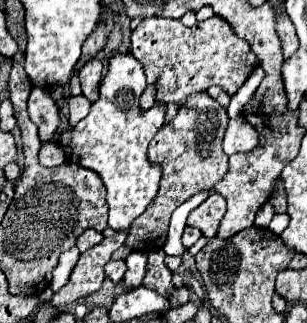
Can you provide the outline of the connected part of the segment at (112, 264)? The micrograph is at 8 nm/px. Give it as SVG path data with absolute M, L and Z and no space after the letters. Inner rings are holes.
M109 261L107 265L105 265L105 275L113 281L113 283L119 283L121 279L123 279L123 275L125 275L125 261Z

